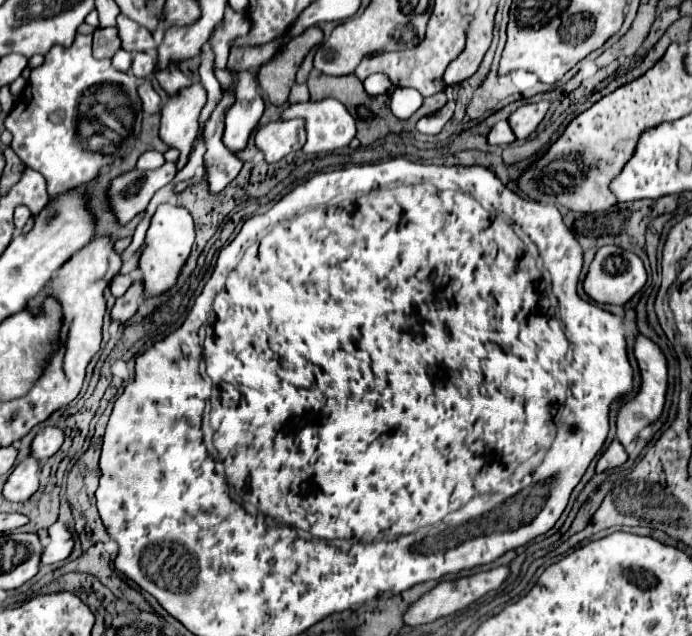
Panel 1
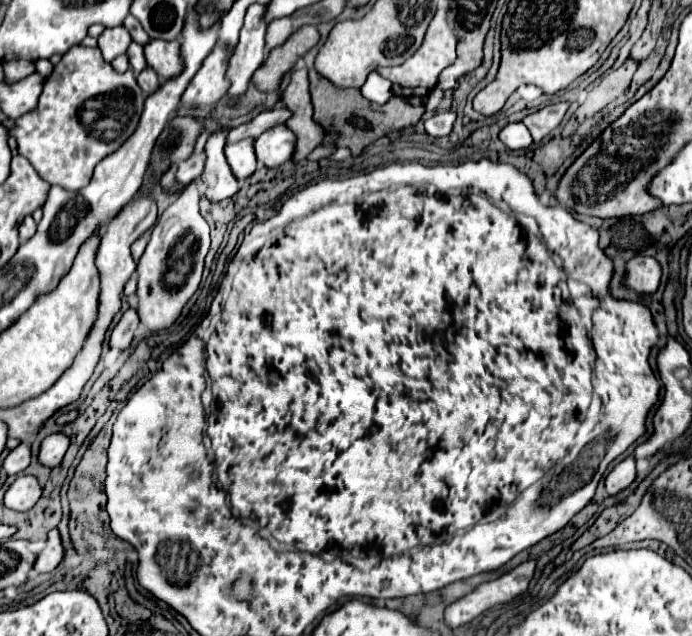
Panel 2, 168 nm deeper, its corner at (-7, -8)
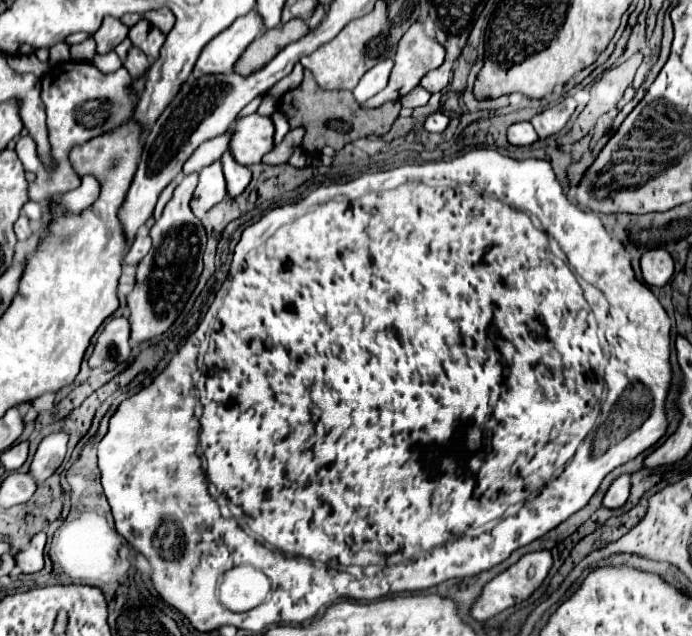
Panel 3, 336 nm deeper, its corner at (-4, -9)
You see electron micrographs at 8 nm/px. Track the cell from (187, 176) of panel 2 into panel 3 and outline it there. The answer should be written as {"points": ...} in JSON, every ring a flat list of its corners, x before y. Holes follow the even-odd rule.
{"points":[[227,131,225,135,219,135,215,139,209,139,207,143,201,143,197,147,197,151,189,157,189,161,183,165,183,173,189,175,193,171,201,171,203,167,211,165,213,161,221,159,221,155,227,151,229,147,229,137,231,137,231,131]]}

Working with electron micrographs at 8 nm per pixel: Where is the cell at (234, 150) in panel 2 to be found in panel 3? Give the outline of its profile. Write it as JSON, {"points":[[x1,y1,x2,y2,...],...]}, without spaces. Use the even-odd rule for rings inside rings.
{"points":[[229,151,223,155,221,165,223,165,225,181,227,181,227,197,237,197,237,195,241,195,241,193,247,189,249,181,251,181,251,171,249,171,249,167,239,165,239,163,231,157]]}

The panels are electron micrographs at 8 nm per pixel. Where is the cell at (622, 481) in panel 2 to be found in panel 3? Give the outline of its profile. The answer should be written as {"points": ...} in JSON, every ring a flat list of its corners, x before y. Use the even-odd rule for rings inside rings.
{"points":[[621,475,607,489,605,499,603,499,603,507,607,507,607,509,619,509,619,507,625,505,627,497,629,497,629,475]]}

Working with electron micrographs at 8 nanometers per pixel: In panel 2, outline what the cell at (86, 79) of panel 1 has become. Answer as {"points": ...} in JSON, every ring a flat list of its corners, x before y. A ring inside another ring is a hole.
{"points":[[78,44,62,56,62,60,54,66,54,72,46,78,44,92,38,100,36,110,18,118,16,126,10,128,8,134,16,138,18,154,28,158,28,162,46,182,74,192,90,182,94,166,102,158,106,158,106,154,118,150,118,146,122,146,122,142,126,142,126,138,134,134,142,110,144,110,144,92,136,84,134,72,128,70,124,74,118,74,108,62,104,62,98,47,89,48]]}

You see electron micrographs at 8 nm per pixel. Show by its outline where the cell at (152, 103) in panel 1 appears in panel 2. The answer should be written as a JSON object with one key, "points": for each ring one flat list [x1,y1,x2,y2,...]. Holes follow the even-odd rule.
{"points":[[146,68,146,70,142,70,142,72,138,74,138,86,144,90,146,96,148,96,148,94,154,94,154,90,158,90,160,84,162,84,162,82,158,80,158,76,154,74,152,68]]}

